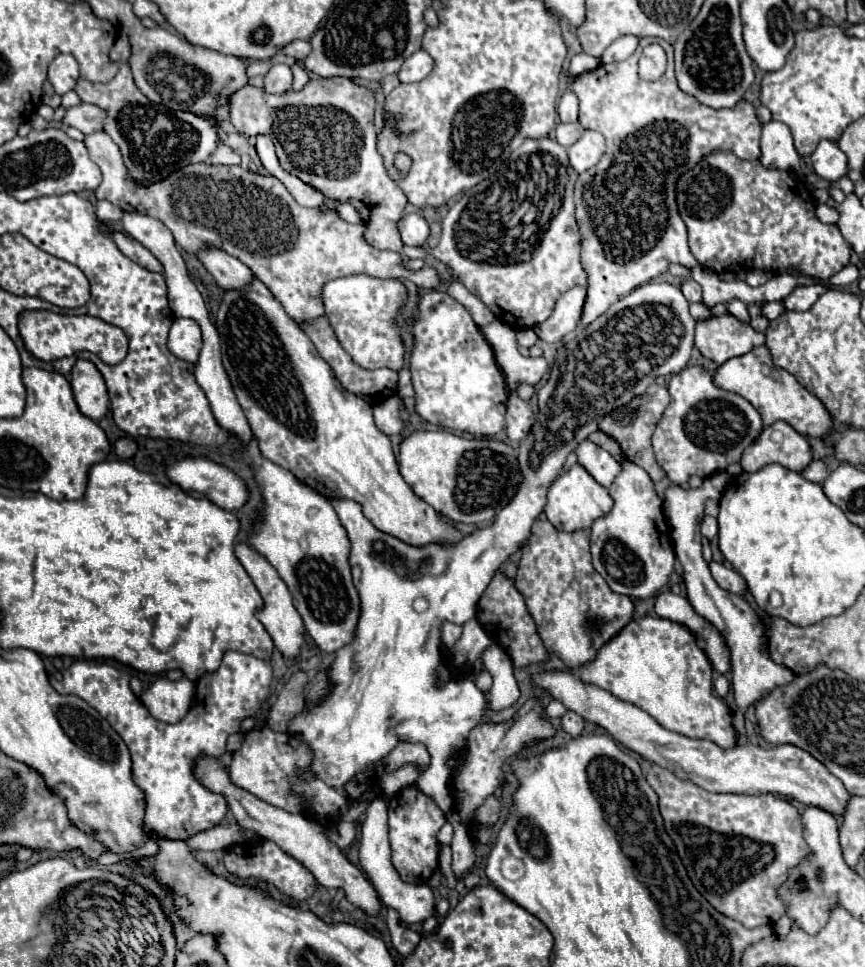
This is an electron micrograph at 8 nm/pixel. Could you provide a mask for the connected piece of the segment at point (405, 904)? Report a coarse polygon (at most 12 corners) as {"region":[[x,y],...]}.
{"region":[[384,797],[360,829],[360,865],[404,923],[434,915],[428,885],[404,883],[390,863]]}

